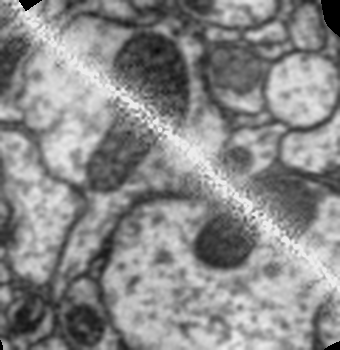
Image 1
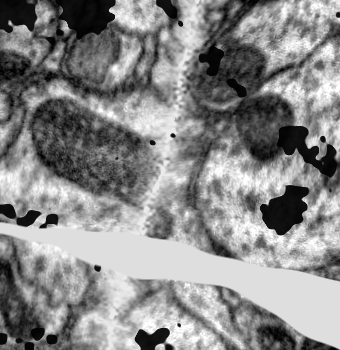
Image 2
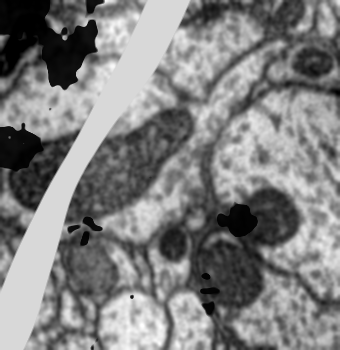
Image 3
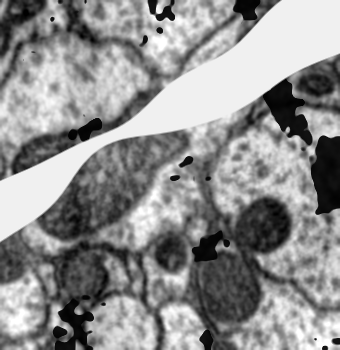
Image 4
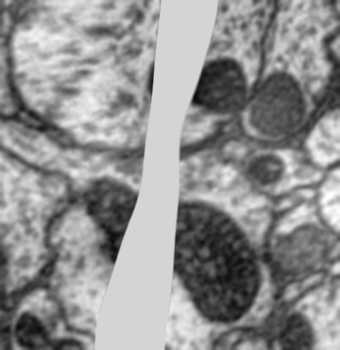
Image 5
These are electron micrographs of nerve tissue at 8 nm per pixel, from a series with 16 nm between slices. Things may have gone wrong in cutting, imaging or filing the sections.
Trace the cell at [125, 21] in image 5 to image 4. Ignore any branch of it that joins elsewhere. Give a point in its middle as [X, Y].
[299, 179]

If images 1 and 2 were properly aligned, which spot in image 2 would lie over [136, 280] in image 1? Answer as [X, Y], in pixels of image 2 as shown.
[263, 240]

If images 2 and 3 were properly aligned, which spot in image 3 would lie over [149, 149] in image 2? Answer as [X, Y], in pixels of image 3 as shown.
[149, 187]

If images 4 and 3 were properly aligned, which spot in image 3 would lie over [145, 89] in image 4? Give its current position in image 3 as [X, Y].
[170, 110]

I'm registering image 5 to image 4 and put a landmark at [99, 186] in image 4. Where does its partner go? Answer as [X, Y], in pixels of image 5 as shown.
[211, 253]

